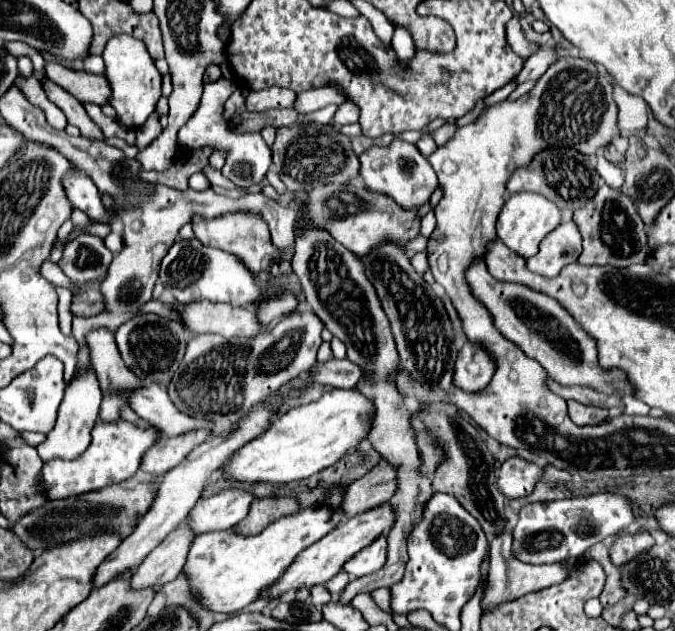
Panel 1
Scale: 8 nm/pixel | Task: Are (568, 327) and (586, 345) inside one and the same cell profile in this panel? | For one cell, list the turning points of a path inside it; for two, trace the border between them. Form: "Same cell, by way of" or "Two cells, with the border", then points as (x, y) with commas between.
Same cell, by way of (580, 335)

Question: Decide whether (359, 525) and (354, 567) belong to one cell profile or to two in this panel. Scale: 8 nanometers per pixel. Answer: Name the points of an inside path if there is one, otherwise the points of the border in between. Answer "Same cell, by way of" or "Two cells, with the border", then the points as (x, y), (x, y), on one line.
Two cells, with the border (342, 571), (342, 566), (350, 558), (353, 558), (364, 548), (370, 546), (374, 540), (386, 534)

